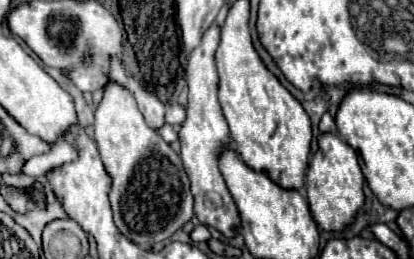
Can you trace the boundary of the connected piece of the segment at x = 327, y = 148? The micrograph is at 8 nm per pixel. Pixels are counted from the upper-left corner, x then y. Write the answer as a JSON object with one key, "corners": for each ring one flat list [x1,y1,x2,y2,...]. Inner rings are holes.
{"corners":[[323,132,317,138,317,152,307,168,307,202,319,228,343,230,363,204,363,172,357,152,337,134]]}

